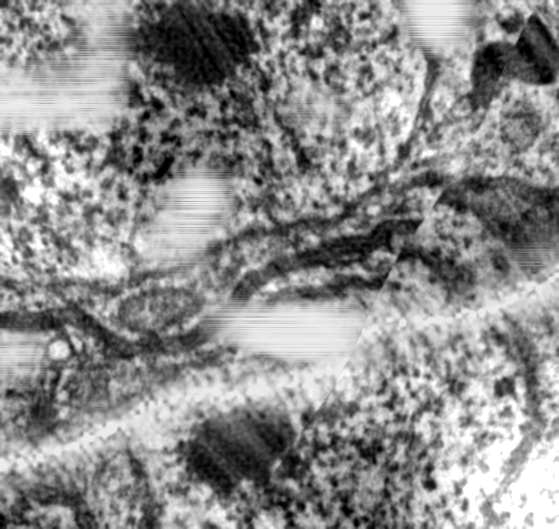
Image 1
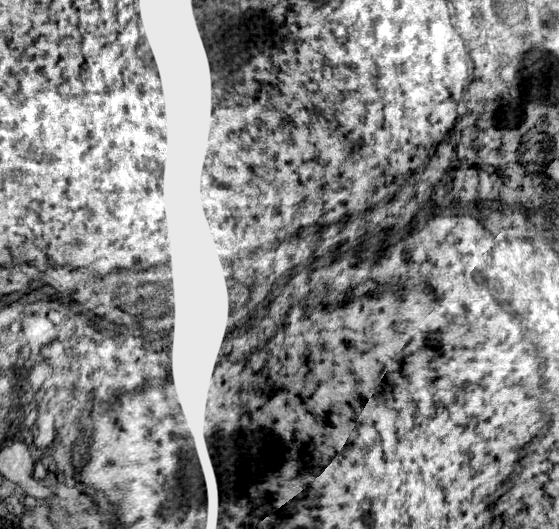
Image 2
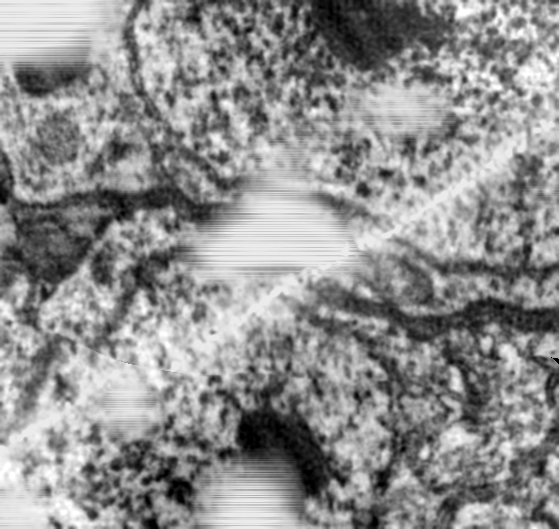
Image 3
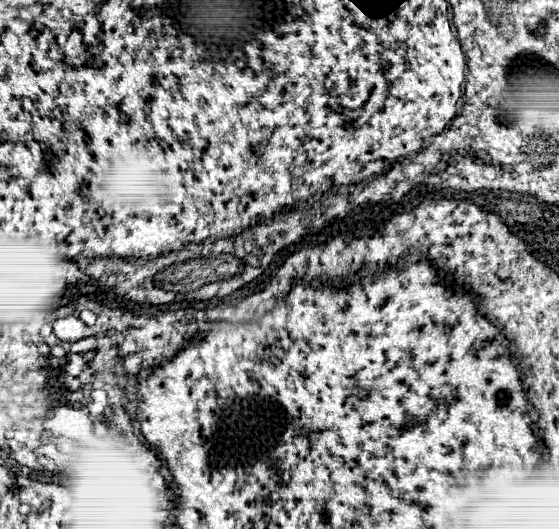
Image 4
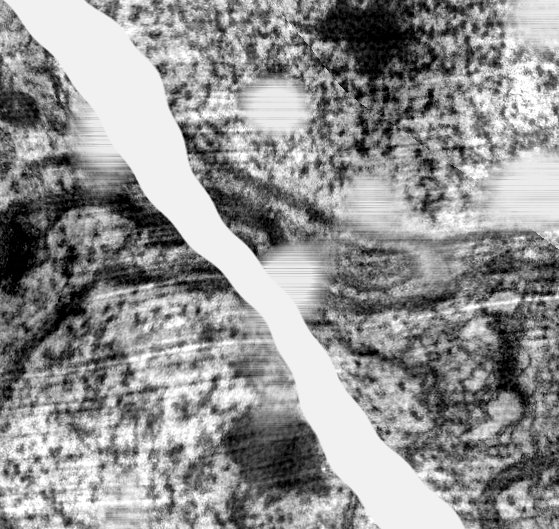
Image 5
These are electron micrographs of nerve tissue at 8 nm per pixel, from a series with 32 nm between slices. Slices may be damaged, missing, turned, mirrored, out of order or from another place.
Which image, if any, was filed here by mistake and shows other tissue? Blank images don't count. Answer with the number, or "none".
none

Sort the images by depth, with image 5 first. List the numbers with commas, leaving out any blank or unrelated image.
5, 2, 4, 1, 3

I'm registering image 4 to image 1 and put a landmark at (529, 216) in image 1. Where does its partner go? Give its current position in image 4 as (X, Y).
(552, 221)

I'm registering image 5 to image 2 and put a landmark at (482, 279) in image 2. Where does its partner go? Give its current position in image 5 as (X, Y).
(75, 295)

